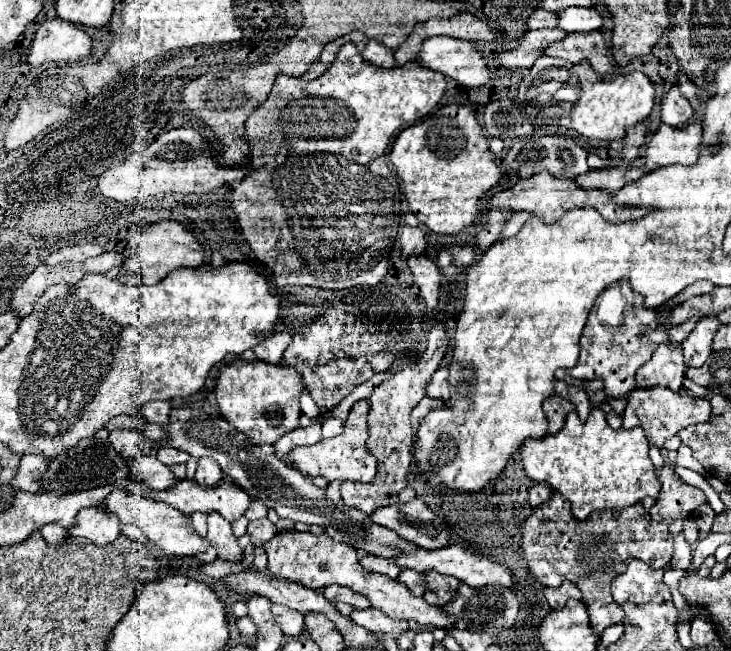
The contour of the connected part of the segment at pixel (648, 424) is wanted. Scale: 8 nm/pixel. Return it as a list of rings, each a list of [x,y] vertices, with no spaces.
[[[635,388],[629,392],[627,398],[627,406],[623,412],[623,428],[631,430],[635,426],[641,426],[647,434],[647,440],[653,446],[663,448],[665,440],[669,440],[671,436],[675,436],[681,428],[697,424],[697,422],[705,422],[711,416],[711,404],[705,398],[697,398],[691,396],[687,392],[673,392],[669,388]]]

